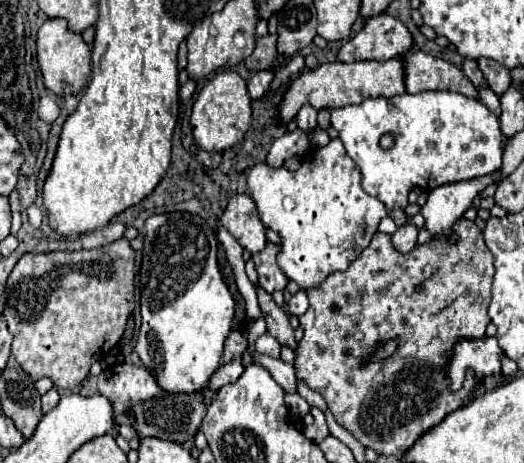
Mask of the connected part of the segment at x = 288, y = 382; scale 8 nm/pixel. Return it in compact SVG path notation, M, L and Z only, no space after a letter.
M253 349L249 353L251 353L253 363L267 369L271 373L271 377L283 387L283 391L295 391L295 373L293 373L293 367L289 363L285 363L281 359L267 357L267 355L261 355L261 353L253 351Z

